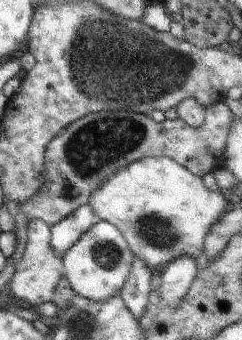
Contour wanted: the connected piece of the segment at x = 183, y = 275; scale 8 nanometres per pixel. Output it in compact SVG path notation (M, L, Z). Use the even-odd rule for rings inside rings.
M188 255L180 257L162 270L162 280L156 292L164 302L174 307L186 296L198 272L194 259Z

